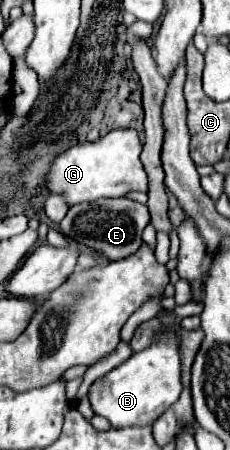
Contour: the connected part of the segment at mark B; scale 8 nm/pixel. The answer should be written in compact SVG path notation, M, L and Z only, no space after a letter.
M172 310L158 312L160 330L154 332L154 342L142 352L132 354L122 366L110 370L110 374L98 378L94 386L90 386L88 400L94 414L106 418L112 428L126 426L148 426L154 424L180 396L182 378L180 378L180 336L182 318L174 316Z

